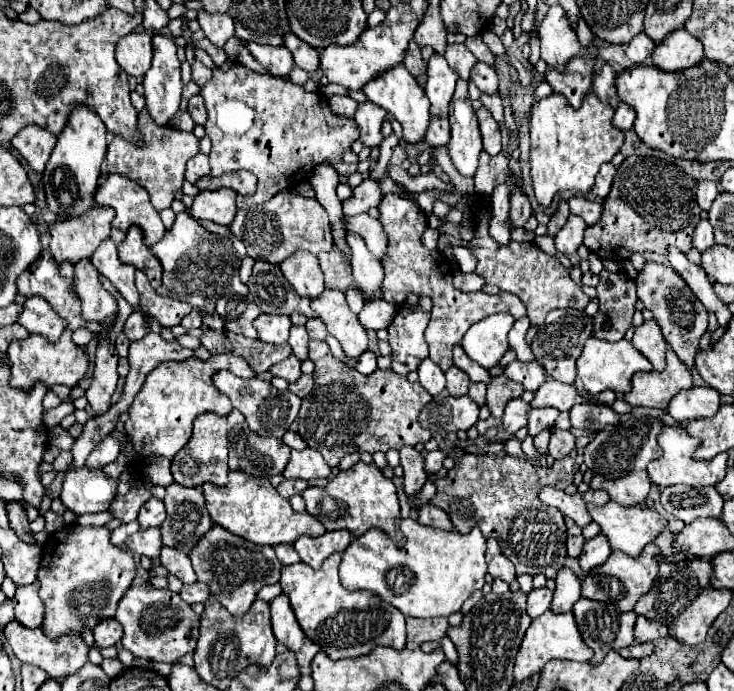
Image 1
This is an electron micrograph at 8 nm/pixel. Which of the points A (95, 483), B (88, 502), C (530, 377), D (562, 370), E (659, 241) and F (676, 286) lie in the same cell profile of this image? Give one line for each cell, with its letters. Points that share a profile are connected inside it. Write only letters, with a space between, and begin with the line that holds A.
A B
C
D
E
F

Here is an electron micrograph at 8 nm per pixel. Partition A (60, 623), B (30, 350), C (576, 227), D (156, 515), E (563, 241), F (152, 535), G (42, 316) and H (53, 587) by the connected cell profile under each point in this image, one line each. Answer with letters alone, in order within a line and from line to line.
A H
B
C E
D
F
G

